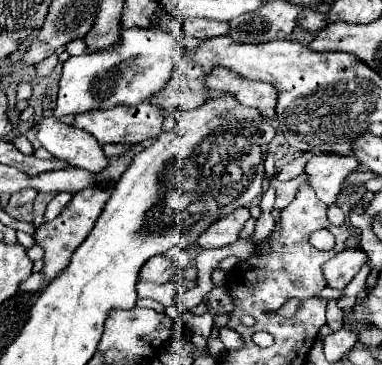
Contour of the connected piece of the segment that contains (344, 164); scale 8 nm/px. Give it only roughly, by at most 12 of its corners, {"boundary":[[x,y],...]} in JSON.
{"boundary":[[315,155],[305,185],[331,205],[359,167],[355,157]]}

